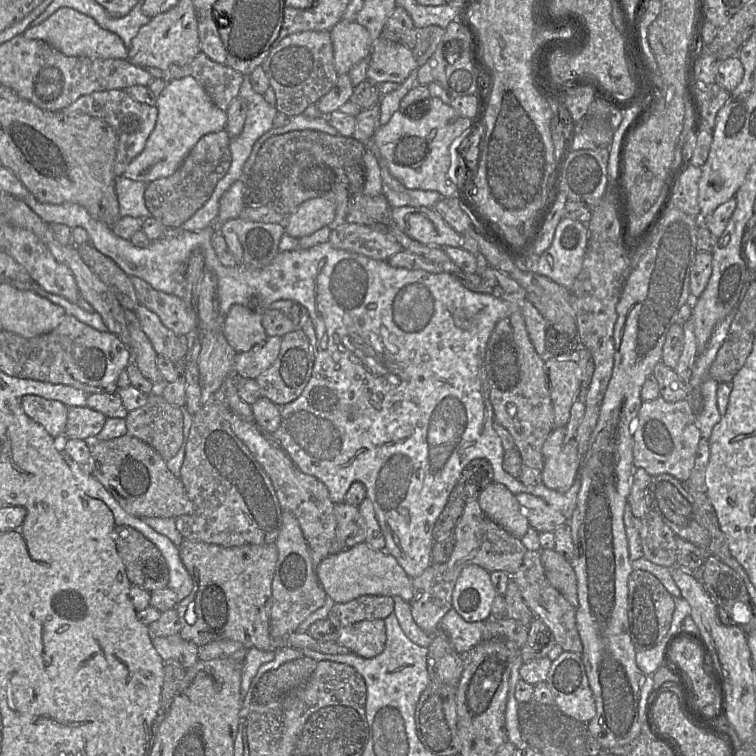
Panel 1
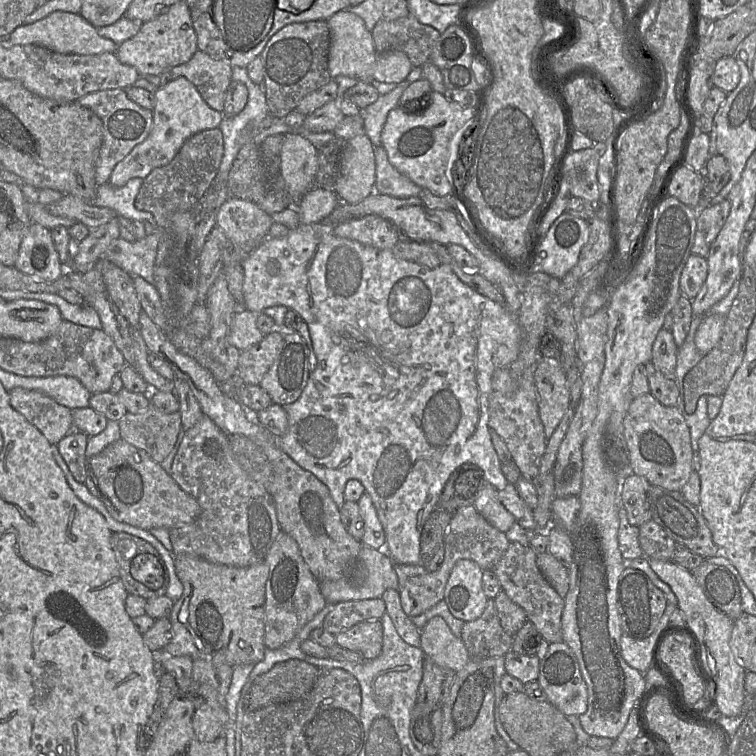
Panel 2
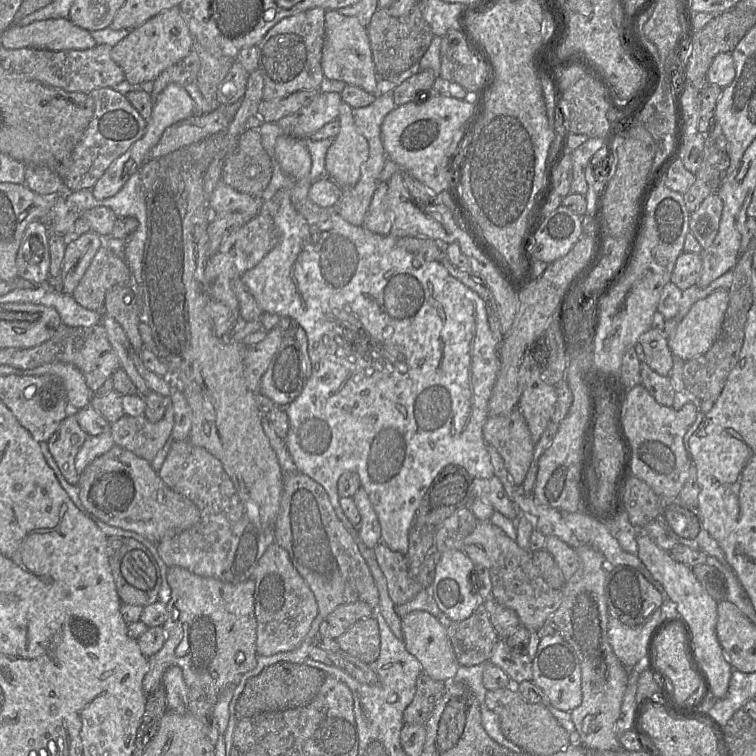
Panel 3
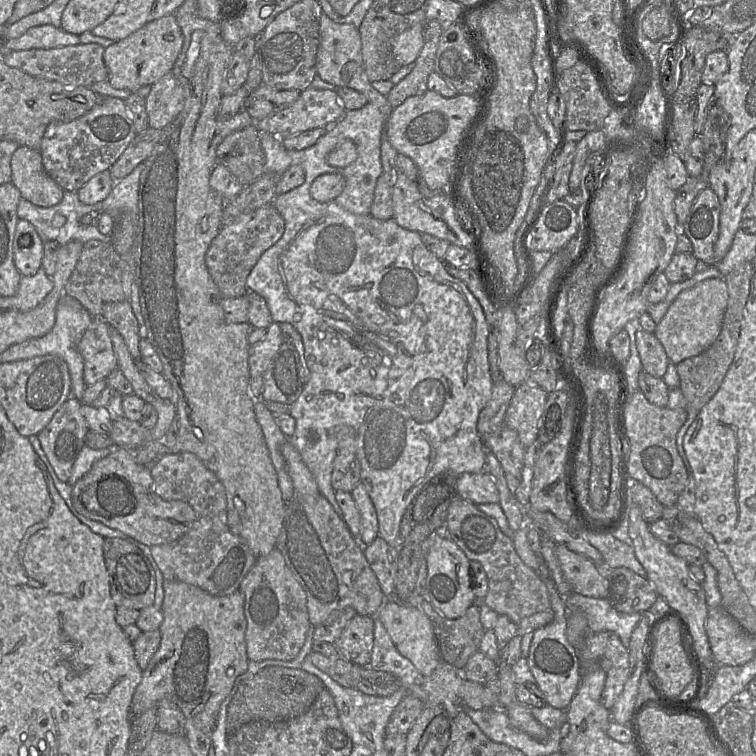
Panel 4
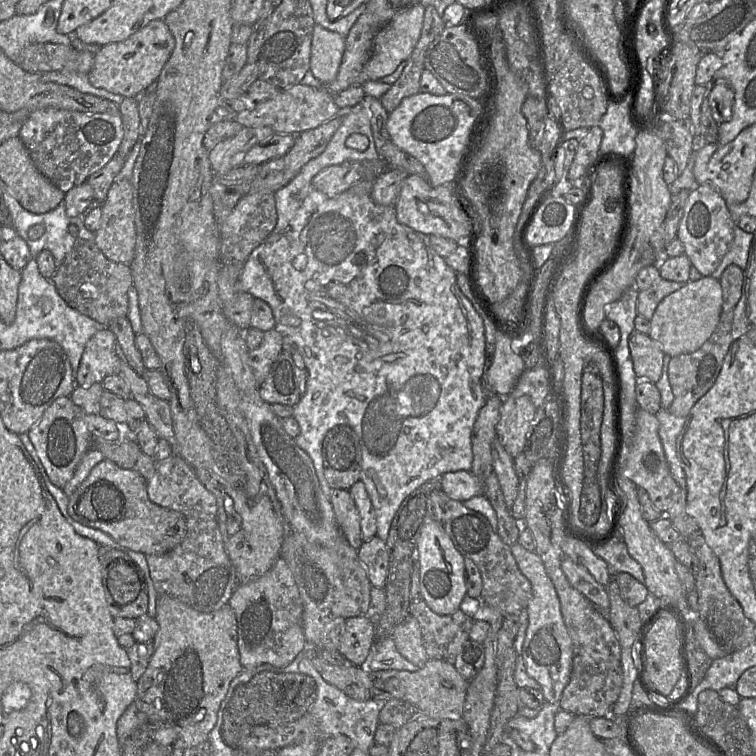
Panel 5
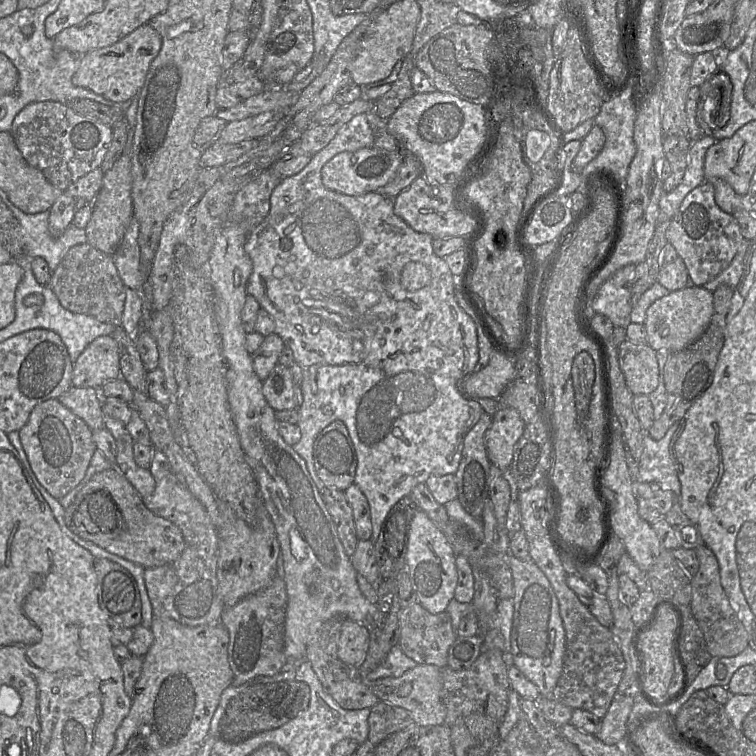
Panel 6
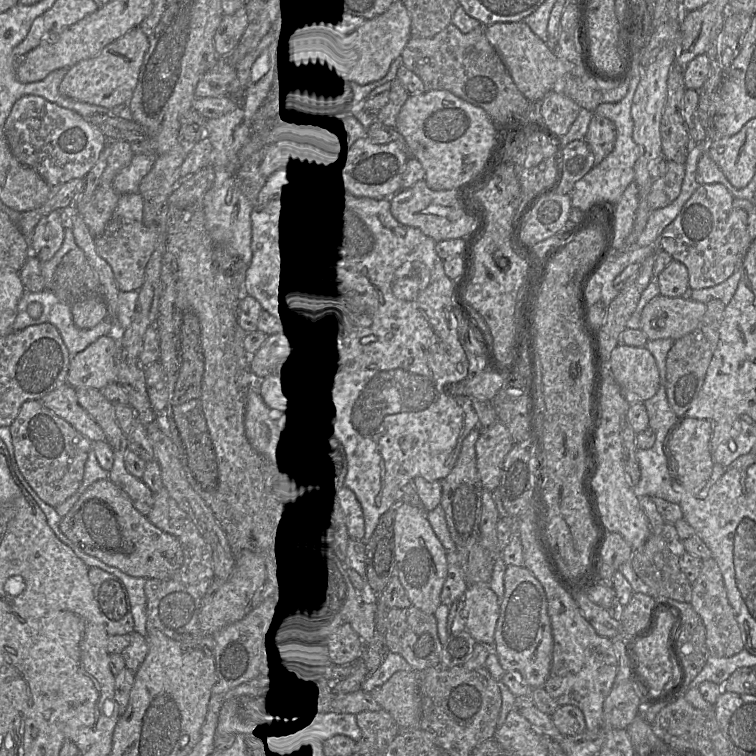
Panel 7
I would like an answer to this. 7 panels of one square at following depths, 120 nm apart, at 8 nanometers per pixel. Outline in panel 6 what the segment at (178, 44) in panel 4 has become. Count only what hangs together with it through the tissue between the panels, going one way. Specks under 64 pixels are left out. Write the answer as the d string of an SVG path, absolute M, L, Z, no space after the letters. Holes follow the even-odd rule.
M148 23L141 25L118 42L80 56L79 67L72 76L72 83L112 102L127 102L137 96L142 88L150 64L158 55L161 45L159 33Z

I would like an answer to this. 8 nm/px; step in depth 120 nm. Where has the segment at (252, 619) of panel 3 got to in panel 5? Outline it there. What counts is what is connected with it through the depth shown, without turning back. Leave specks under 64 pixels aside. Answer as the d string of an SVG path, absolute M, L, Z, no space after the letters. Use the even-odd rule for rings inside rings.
M159 595L155 619L159 629L153 638L154 651L137 681L134 701L118 720L118 740L123 745L136 729L149 726L153 731L174 729L185 749L207 745L229 685L243 670L236 615L228 603L216 611L203 613L176 598Z

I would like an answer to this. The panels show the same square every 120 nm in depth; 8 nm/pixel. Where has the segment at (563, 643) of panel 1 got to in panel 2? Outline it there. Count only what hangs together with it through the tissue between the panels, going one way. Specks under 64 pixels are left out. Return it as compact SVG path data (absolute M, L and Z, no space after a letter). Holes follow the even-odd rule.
M510 542L510 545L492 571L497 576L502 590L526 612L528 621L533 623L547 643L563 642L561 619L564 599L545 579L536 562L537 553L530 545Z

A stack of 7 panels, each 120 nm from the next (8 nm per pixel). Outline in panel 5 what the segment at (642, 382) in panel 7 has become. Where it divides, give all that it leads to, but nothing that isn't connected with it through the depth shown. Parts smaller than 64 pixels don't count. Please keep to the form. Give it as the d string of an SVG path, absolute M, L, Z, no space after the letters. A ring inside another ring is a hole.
M634 330L629 338L633 368L638 379L656 383L661 376L664 351L649 334Z

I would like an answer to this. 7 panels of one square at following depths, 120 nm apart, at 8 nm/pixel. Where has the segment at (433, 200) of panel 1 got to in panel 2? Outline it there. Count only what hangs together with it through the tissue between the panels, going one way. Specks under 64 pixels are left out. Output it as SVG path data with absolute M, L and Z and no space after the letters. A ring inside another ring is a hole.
M375 146L374 155L376 159L374 192L395 198L410 198L419 195L422 188L390 163L383 146Z

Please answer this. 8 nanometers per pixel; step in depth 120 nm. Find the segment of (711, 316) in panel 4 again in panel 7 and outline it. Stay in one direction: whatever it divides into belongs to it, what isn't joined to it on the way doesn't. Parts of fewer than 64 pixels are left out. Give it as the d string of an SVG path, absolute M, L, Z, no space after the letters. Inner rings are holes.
M662 294L652 298L641 315L641 329L648 340L677 340L694 331L706 312L703 302Z

